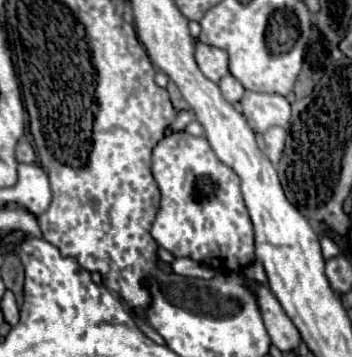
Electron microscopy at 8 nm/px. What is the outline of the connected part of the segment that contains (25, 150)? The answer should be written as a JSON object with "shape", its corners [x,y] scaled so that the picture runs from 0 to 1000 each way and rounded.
{"shape":[[[63,389],[63,395],[51,401],[51,417],[45,417],[45,445],[51,445],[51,457],[102,457],[97,417],[91,417],[91,406],[85,406],[74,389]]]}

